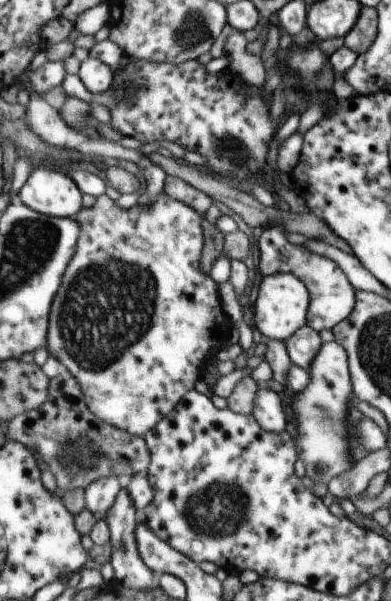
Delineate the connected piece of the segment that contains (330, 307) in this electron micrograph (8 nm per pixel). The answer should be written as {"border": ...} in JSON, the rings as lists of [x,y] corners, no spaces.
{"border":[[[266,226],[258,240],[258,268],[260,274],[274,275],[294,273],[307,287],[310,294],[310,307],[307,311],[307,325],[317,333],[331,330],[351,314],[355,306],[355,290],[344,273],[327,258],[308,252],[302,245],[288,242],[286,230],[281,226]]]}

